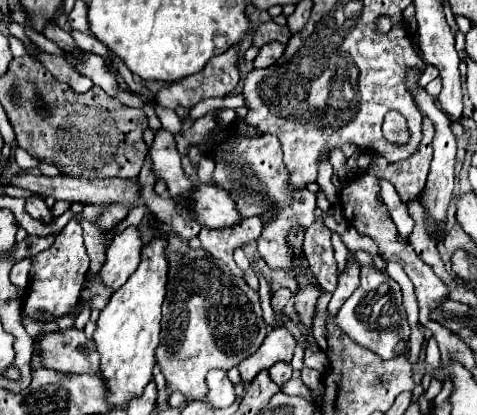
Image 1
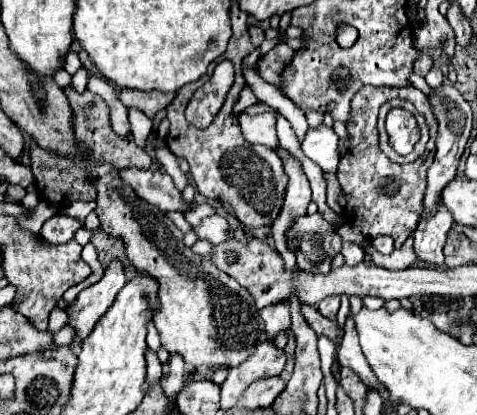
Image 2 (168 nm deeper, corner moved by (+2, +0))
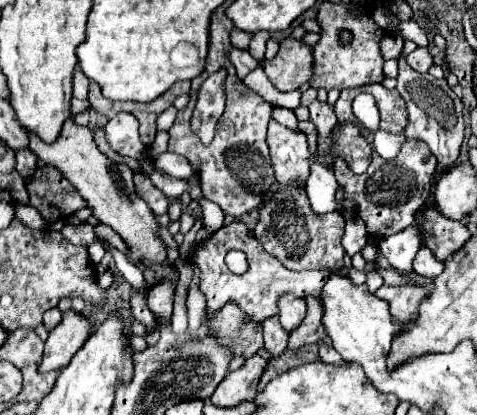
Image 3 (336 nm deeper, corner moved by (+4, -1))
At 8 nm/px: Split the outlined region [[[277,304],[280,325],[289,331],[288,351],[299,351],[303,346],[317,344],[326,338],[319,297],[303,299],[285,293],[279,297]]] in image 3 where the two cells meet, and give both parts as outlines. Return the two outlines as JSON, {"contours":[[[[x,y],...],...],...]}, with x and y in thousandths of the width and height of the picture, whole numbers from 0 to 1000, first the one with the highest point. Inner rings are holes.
{"contours":[[[[597,706],[581,725],[585,745],[585,776],[602,798],[625,788],[631,771],[642,764],[644,733],[639,720],[618,708]]],[[[648,713],[639,718],[644,733],[642,764],[631,771],[625,788],[606,798],[604,846],[627,846],[642,831],[665,829],[683,814],[679,786],[673,776],[677,749],[669,716]]]]}

